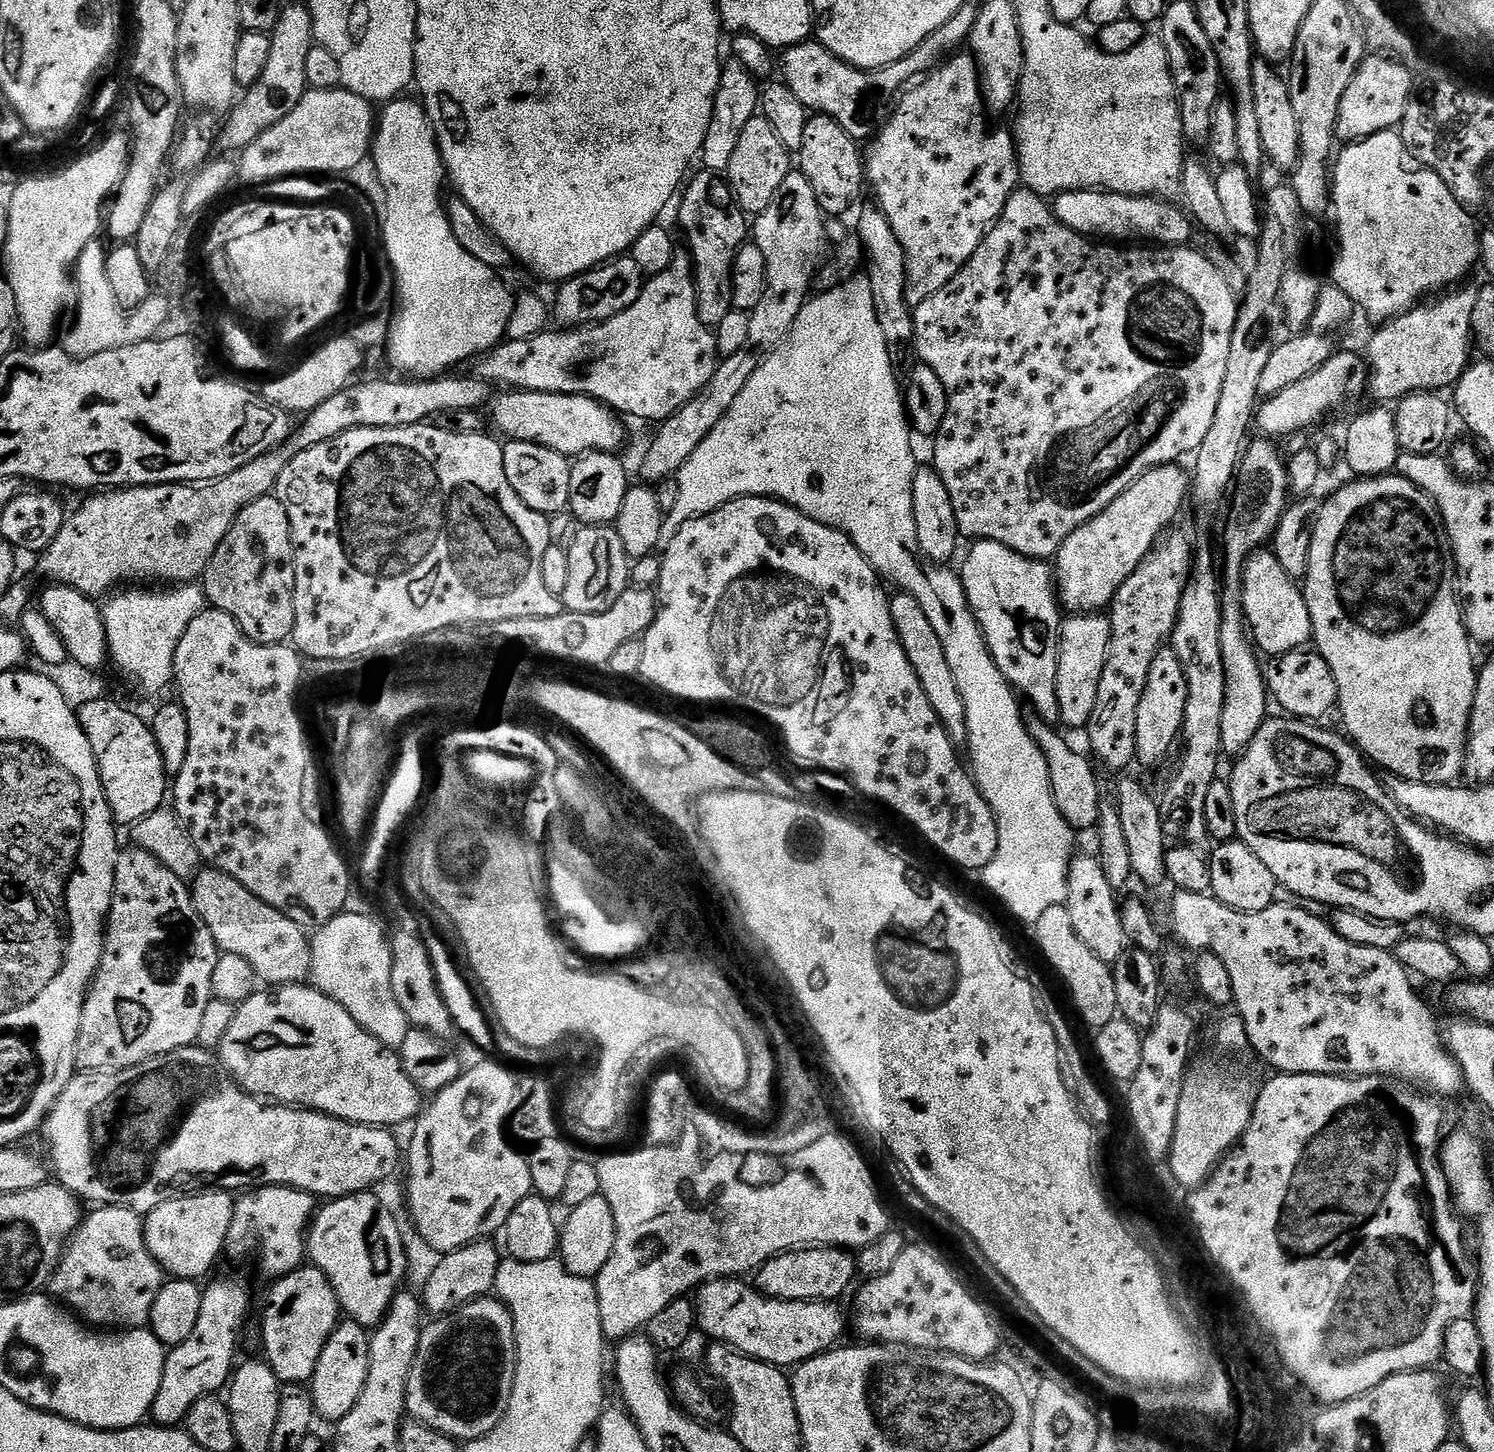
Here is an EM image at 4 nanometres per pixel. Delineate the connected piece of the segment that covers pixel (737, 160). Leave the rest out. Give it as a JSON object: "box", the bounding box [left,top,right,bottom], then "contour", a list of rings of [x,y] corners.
{"box":[726,114,794,214],"contour":[[[757,114],[746,122],[746,127],[742,130],[742,135],[738,138],[738,147],[734,150],[734,155],[730,158],[730,166],[726,173],[728,187],[732,189],[732,197],[739,204],[745,214],[759,214],[774,202],[774,194],[778,194],[778,186],[786,182],[786,178],[794,171],[794,156],[788,151],[786,146],[782,146],[782,141],[778,139],[778,134],[774,134],[774,126],[766,122],[762,114]]]}

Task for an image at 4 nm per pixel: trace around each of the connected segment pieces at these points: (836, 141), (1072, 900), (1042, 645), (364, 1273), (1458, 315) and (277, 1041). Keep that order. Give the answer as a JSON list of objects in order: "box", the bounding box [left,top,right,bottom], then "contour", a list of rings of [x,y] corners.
[{"box":[798,115,866,218],"contour":[[[809,115],[806,122],[806,134],[802,138],[802,146],[798,153],[798,170],[810,182],[814,190],[814,198],[818,198],[818,206],[829,217],[840,218],[844,211],[860,196],[860,191],[866,188],[866,160],[862,155],[862,148],[857,141],[852,139],[838,122],[834,122],[828,116]]]},{"box":[1066,855,1128,966],"contour":[[[1077,855],[1068,865],[1068,898],[1066,906],[1070,910],[1070,923],[1074,925],[1074,934],[1094,950],[1102,962],[1109,966],[1115,965],[1118,958],[1126,950],[1128,939],[1122,930],[1120,917],[1121,901],[1116,900],[1117,889],[1110,886],[1106,878],[1106,870],[1102,870],[1099,859],[1095,855]]]},{"box":[958,540,1062,725],"contour":[[[977,540],[971,545],[964,569],[958,575],[964,587],[966,602],[984,636],[998,670],[1006,682],[1021,697],[1032,703],[1037,717],[1055,725],[1060,718],[1058,710],[1058,650],[1060,649],[1060,625],[1062,623],[1061,605],[1054,591],[1054,572],[1045,561],[1031,560],[998,542]]]},{"box":[306,1190,408,1330],"contour":[[[372,1190],[337,1196],[321,1203],[308,1227],[306,1237],[306,1256],[309,1261],[334,1286],[343,1315],[363,1328],[374,1330],[384,1320],[390,1310],[392,1300],[401,1291],[404,1275],[408,1272],[408,1252],[404,1249],[404,1236],[400,1233],[400,1224],[391,1212],[389,1205],[375,1197]]]},{"box":[1366,287,1477,402],"contour":[[[1462,287],[1445,291],[1435,298],[1425,299],[1409,308],[1407,312],[1402,312],[1399,316],[1394,316],[1391,320],[1381,323],[1377,327],[1380,329],[1369,338],[1368,352],[1366,351],[1366,363],[1370,373],[1368,388],[1380,399],[1377,401],[1399,402],[1415,392],[1439,393],[1444,390],[1440,388],[1451,389],[1460,379],[1461,374],[1470,363],[1468,355],[1474,352],[1471,314],[1474,311],[1477,293],[1475,287]]]},{"box":[218,983,422,1126],"contour":[[[307,983],[285,984],[273,987],[271,990],[258,990],[246,1003],[239,1005],[234,1014],[234,1023],[230,1026],[230,1030],[226,1030],[226,1038],[218,1049],[218,1060],[227,1075],[231,1076],[245,1092],[250,1092],[257,1098],[267,1098],[269,1101],[279,1102],[284,1106],[311,1108],[313,1112],[324,1112],[327,1116],[337,1116],[355,1124],[374,1124],[377,1126],[404,1124],[407,1120],[409,1122],[415,1121],[422,1111],[422,1100],[420,1104],[422,1093],[420,1088],[414,1086],[414,1082],[410,1082],[406,1070],[402,1070],[402,1062],[399,1055],[393,1049],[383,1045],[378,1038],[372,1037],[333,998],[320,993],[318,989],[309,986]]]}]

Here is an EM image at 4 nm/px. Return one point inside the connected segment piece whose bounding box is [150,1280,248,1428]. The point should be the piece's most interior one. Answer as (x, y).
(198, 1367)

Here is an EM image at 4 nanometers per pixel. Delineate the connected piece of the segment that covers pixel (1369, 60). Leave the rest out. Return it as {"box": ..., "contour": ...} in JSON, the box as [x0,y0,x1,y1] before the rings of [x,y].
{"box":[1336,54,1414,142],"contour":[[[1368,54],[1360,64],[1356,77],[1346,86],[1346,94],[1342,94],[1342,106],[1338,110],[1338,122],[1336,134],[1341,141],[1355,142],[1365,140],[1367,136],[1373,136],[1379,132],[1391,132],[1402,122],[1406,114],[1406,106],[1412,97],[1414,87],[1413,69],[1401,64],[1400,61],[1389,58],[1384,54]]]}

